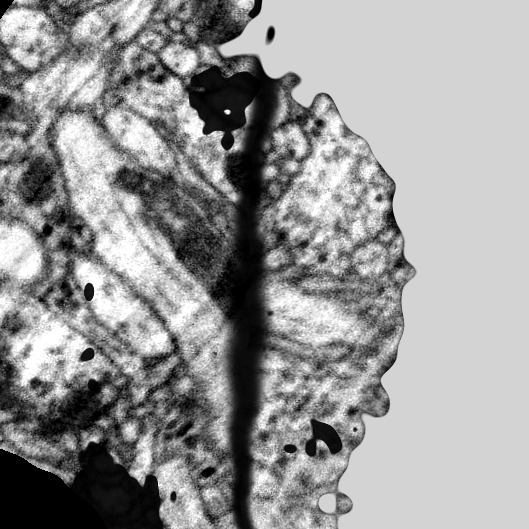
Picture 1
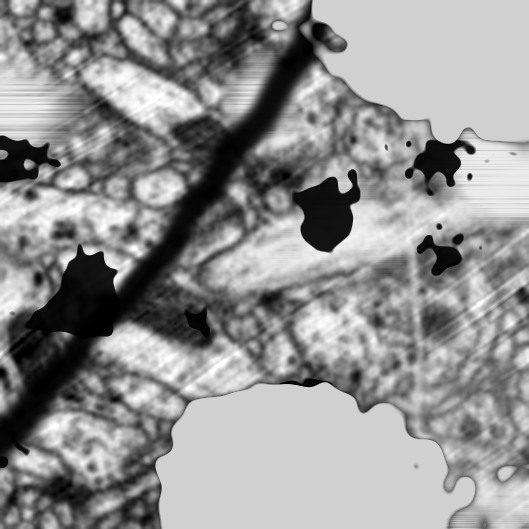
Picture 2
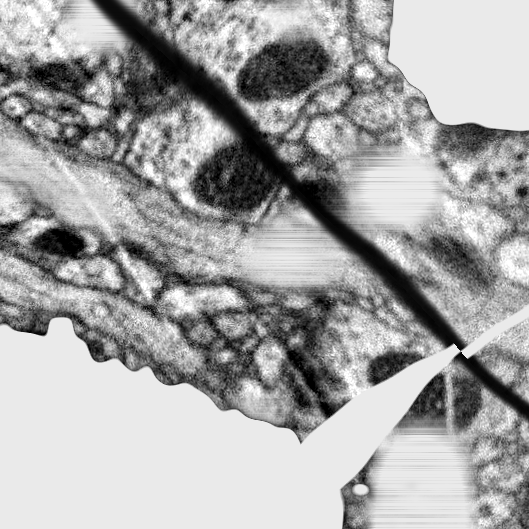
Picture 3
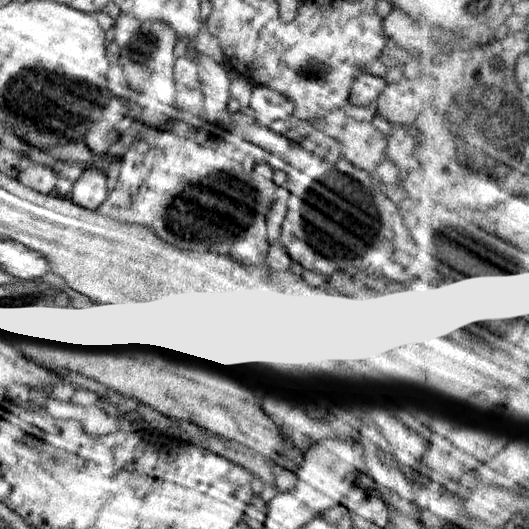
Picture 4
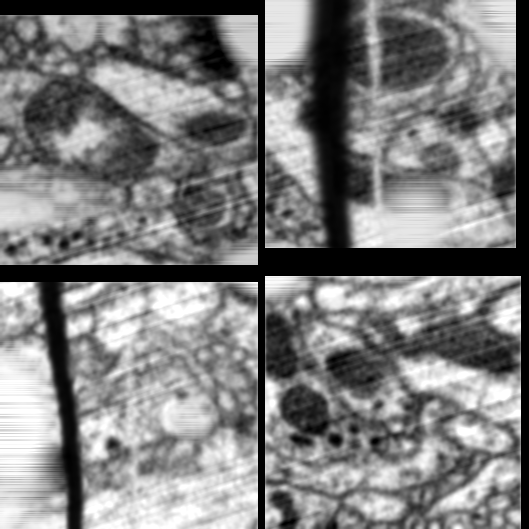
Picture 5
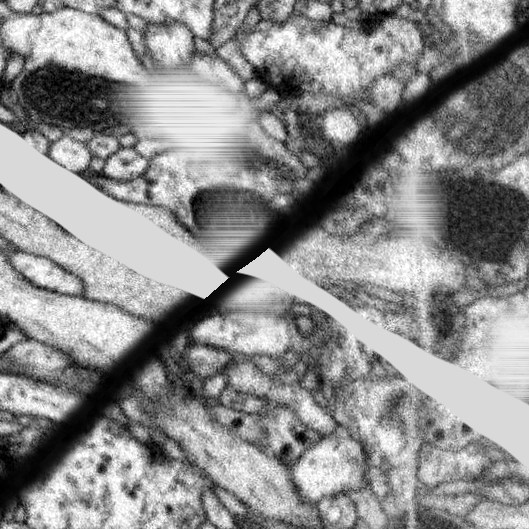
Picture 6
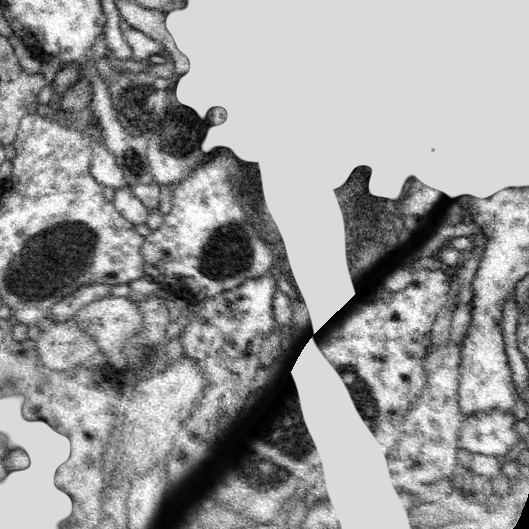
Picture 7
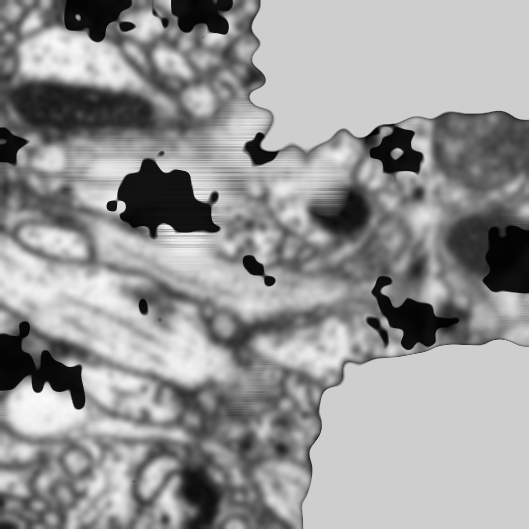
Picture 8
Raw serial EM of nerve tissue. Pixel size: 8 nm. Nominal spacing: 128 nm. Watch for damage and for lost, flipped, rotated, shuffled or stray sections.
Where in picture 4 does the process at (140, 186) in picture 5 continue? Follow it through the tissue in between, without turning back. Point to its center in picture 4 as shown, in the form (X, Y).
(91, 189)

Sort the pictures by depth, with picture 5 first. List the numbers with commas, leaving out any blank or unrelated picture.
5, 2, 1, 8, 6, 4, 3, 7

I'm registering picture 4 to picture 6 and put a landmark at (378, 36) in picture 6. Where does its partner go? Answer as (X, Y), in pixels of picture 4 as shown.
(337, 25)

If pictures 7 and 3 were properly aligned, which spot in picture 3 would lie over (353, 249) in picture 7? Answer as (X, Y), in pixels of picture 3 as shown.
(224, 248)

